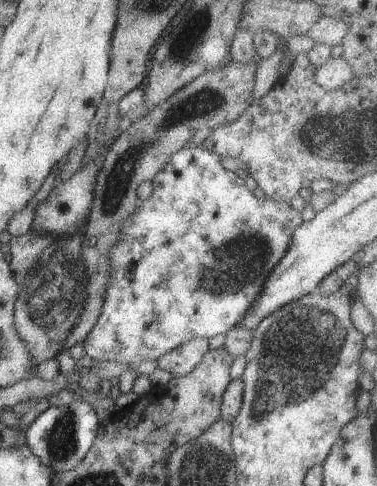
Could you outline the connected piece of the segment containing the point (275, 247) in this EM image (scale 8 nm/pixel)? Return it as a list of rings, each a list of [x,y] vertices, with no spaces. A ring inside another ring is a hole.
[[[201,146],[183,147],[172,154],[169,162],[155,175],[152,183],[154,189],[151,196],[145,199],[134,215],[126,221],[120,234],[120,241],[111,249],[110,269],[112,273],[110,277],[112,282],[107,287],[101,314],[87,338],[82,342],[89,358],[93,358],[95,361],[123,363],[133,369],[137,369],[142,360],[159,360],[165,353],[197,337],[210,339],[217,334],[225,335],[229,329],[237,327],[242,316],[245,316],[249,307],[259,296],[266,276],[285,254],[293,231],[303,222],[301,213],[291,207],[290,203],[257,198],[253,195],[253,191],[247,188],[242,178],[221,165],[219,155],[213,154]]]

